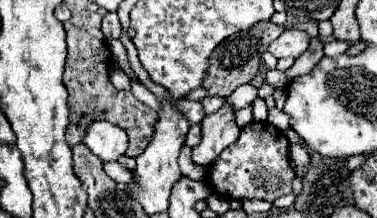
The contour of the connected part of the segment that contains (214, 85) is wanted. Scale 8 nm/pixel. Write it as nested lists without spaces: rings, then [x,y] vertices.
[[[260,21],[252,29],[240,31],[228,39],[224,39],[210,55],[210,65],[208,65],[206,77],[202,79],[202,87],[208,91],[208,95],[230,95],[238,85],[250,83],[260,71],[262,53],[266,51],[270,41],[274,41],[282,31],[284,31],[284,27],[274,25],[272,21]]]

